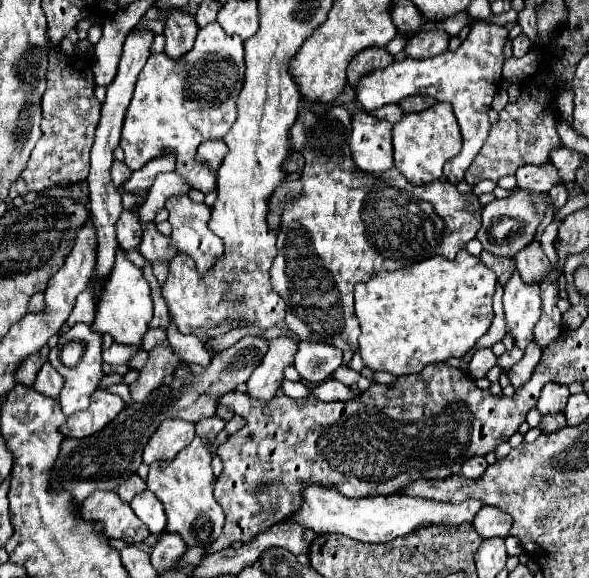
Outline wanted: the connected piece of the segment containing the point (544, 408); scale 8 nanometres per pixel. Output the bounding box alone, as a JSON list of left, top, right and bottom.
[536,383,570,415]

